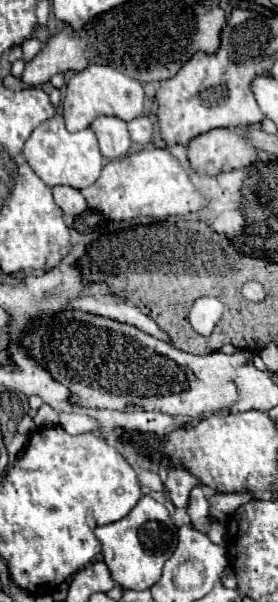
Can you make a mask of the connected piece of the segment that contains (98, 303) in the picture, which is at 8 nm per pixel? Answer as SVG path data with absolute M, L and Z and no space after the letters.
M79 296L79 298L75 298L73 306L77 310L83 310L83 312L93 313L97 314L97 316L105 316L105 318L117 320L117 322L131 324L131 326L143 330L145 334L151 334L151 336L155 336L159 340L165 340L165 342L171 342L169 336L157 326L157 322L153 318L149 318L147 314L143 314L133 304L117 302L117 300L105 298L105 296Z

